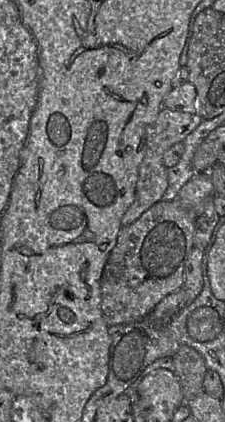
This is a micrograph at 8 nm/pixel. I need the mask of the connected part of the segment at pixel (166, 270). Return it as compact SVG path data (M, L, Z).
M178 199L160 200L135 222L121 227L101 277L101 310L108 327L143 320L164 297L182 288L186 260L194 247L196 218L194 211Z

